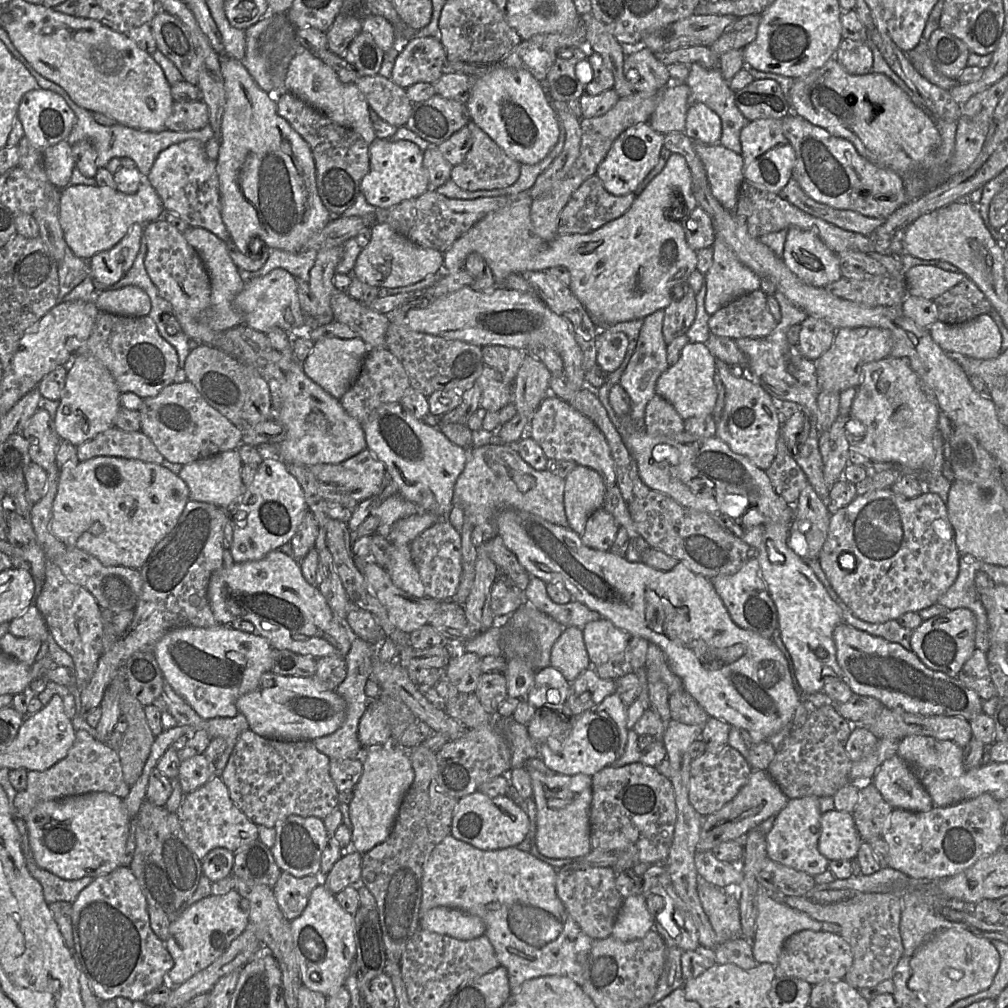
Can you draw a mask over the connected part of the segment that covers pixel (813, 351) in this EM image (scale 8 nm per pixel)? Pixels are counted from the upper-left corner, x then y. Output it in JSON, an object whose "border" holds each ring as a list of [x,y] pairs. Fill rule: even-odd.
{"border":[[[808,315],[801,324],[799,352],[805,358],[816,361],[830,349],[836,331],[825,320]]]}

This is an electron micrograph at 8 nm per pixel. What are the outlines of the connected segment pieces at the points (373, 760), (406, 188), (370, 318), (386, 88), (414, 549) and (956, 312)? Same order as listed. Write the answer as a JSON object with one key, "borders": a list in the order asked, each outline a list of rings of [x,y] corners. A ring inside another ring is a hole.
{"borders":[[[[388,743],[366,749],[363,758],[363,774],[354,789],[349,805],[353,825],[352,841],[361,854],[365,854],[390,836],[399,814],[401,803],[413,784],[415,772],[412,761],[399,743]]],[[[376,138],[369,147],[370,167],[363,177],[360,191],[366,201],[381,209],[388,209],[403,201],[422,195],[430,189],[428,170],[423,163],[424,152],[408,140],[391,141]]],[[[335,291],[331,297],[335,321],[354,330],[369,348],[387,348],[386,333],[389,319],[351,298],[346,292]]],[[[379,74],[361,75],[355,85],[382,120],[397,128],[406,125],[413,107],[406,89]]],[[[439,520],[423,531],[410,543],[410,552],[427,597],[438,600],[451,600],[455,595],[461,578],[461,536],[446,520]]],[[[969,277],[933,301],[937,307],[938,320],[947,324],[962,324],[979,315],[988,314],[992,309],[984,293]]]]}

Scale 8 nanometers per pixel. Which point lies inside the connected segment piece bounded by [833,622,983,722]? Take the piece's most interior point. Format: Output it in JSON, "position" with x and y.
{"position":[872,666]}

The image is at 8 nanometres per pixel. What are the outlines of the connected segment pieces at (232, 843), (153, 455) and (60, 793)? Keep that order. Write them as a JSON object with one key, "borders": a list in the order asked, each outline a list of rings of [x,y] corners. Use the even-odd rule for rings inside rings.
{"borders":[[[[214,775],[203,786],[185,794],[176,813],[190,847],[201,860],[201,867],[202,860],[214,848],[223,847],[235,852],[259,839],[258,825],[236,806],[230,797],[227,786],[219,775]]],[[[116,426],[77,446],[79,462],[97,456],[138,459],[161,465],[165,459],[142,431],[126,432]]],[[[85,730],[76,731],[75,742],[64,759],[45,771],[28,771],[27,779],[27,787],[17,792],[14,799],[15,817],[23,820],[26,820],[38,804],[45,801],[103,791],[125,799],[131,787],[124,779],[118,751],[100,742]]]]}

